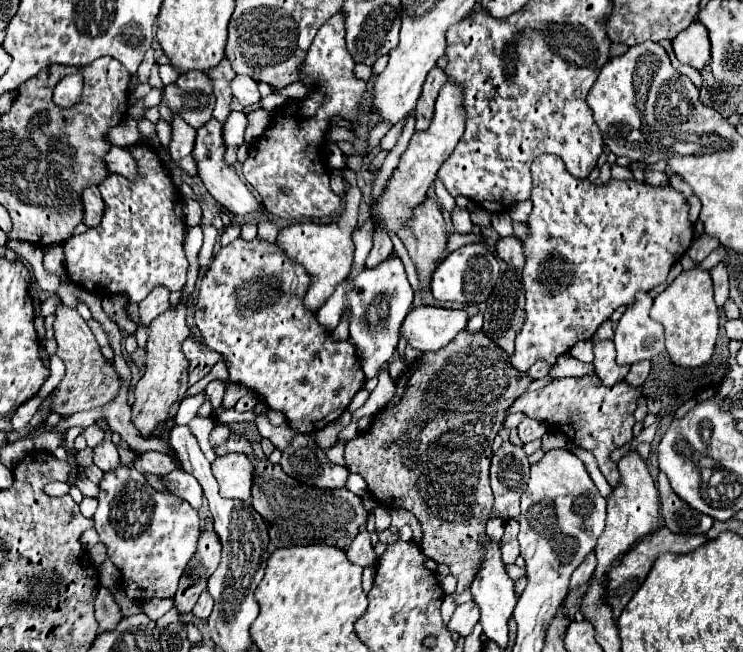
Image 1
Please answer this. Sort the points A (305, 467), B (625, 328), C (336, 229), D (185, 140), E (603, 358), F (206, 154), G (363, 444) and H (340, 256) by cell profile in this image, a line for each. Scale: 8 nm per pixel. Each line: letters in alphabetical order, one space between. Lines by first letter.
A
B
C H
D
E
F
G

